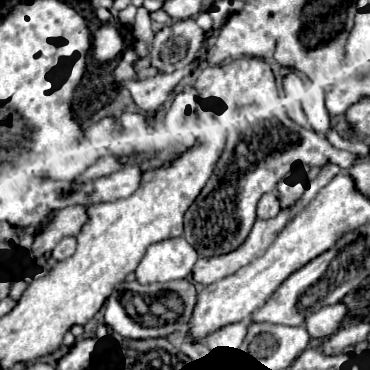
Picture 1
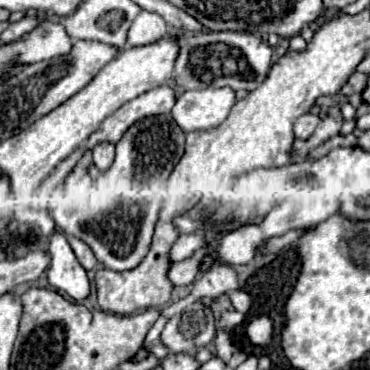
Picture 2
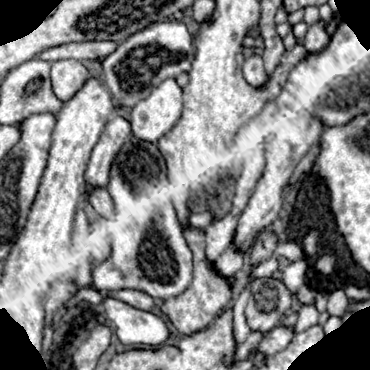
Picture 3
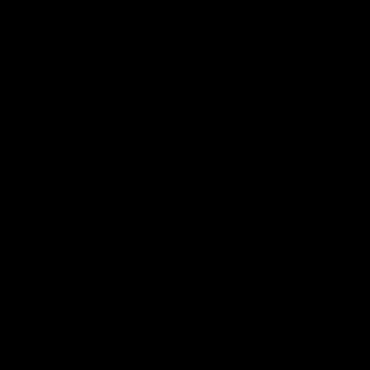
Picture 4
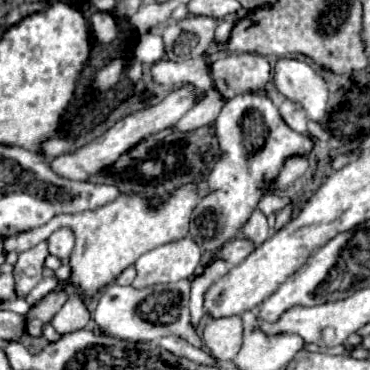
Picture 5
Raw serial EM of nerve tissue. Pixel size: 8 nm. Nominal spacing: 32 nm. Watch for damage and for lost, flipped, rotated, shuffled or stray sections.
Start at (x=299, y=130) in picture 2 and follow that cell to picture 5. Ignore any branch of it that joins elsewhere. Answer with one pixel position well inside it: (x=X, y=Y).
(x=61, y=244)

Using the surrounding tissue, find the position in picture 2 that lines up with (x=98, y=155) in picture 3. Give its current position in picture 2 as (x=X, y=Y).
(x=128, y=111)

